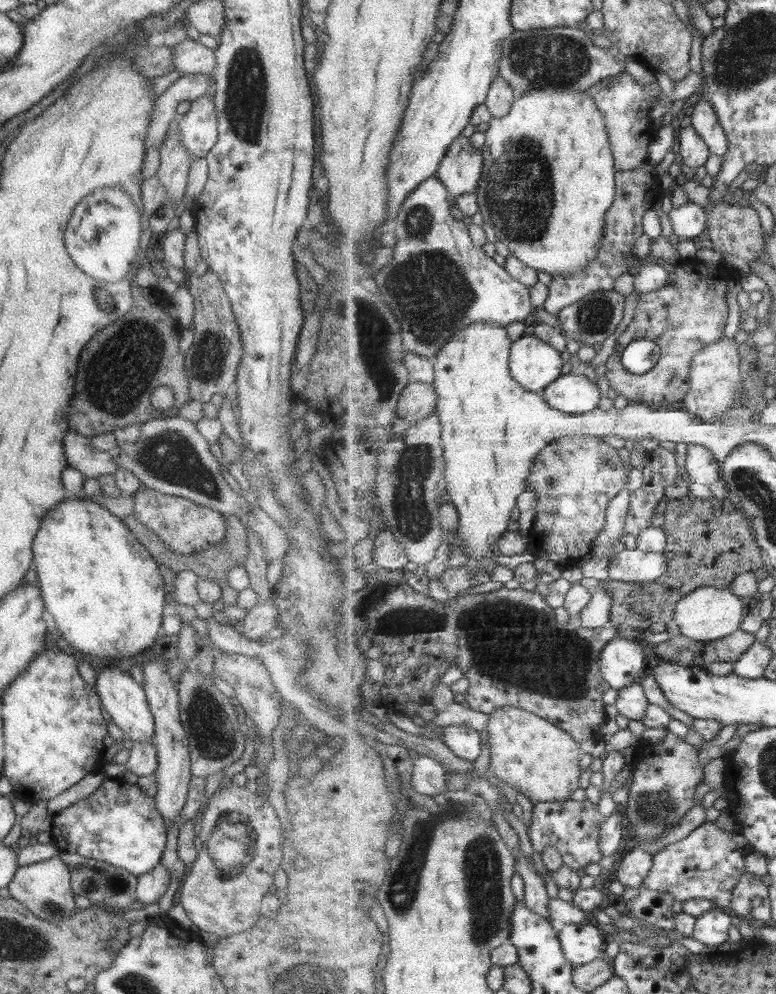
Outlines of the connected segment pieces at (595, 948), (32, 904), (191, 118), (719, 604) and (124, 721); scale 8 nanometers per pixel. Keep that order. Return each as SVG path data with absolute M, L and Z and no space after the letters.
M592 921L560 926L560 941L566 957L578 967L602 958L604 933Z
M58 857L17 868L13 878L7 884L7 891L13 900L17 900L26 910L41 920L71 918L77 910L73 899L74 892L70 888L67 866Z
M209 95L190 101L189 110L177 117L180 141L191 158L203 158L217 140L215 105Z
M701 587L676 604L674 620L677 622L681 634L697 642L707 642L731 636L736 630L741 629L741 624L752 612L753 605L737 596L732 590Z
M103 667L97 670L94 686L100 700L100 706L109 713L113 724L118 726L125 737L135 742L152 740L154 720L149 712L144 690L139 683L133 681L129 673L115 667Z

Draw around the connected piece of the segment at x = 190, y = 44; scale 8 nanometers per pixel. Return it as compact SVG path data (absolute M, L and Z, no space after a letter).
M185 39L183 42L171 47L173 60L171 71L178 70L181 75L212 74L216 58L214 51L203 46L198 40Z

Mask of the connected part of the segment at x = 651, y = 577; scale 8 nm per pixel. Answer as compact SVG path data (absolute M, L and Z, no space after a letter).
M625 548L615 553L608 562L608 576L626 583L644 583L656 581L668 569L668 556L665 553L653 553Z

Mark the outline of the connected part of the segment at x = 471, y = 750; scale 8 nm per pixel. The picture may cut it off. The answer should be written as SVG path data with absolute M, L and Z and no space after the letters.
M449 726L443 728L444 743L459 758L477 760L481 756L481 736L469 726Z

